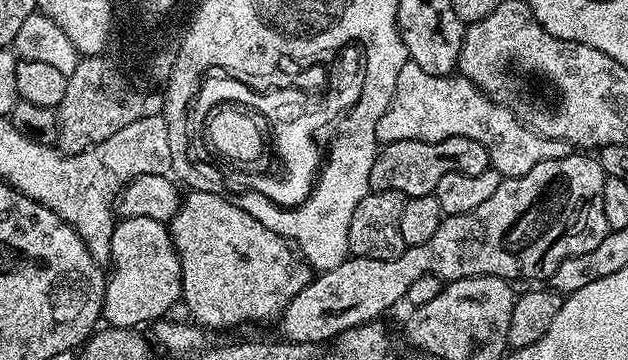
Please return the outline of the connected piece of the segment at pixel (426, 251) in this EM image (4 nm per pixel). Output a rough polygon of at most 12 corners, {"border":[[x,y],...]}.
{"border":[[570,152],[504,179],[391,260],[346,258],[287,304],[286,342],[378,321],[419,276],[552,279],[609,235]]}

